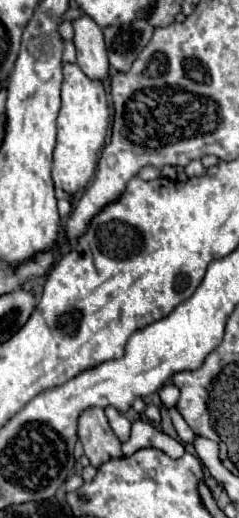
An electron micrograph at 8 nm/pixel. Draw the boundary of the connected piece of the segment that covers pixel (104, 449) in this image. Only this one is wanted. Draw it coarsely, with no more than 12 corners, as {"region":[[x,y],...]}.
{"region":[[103,408],[81,412],[79,438],[93,468],[121,456]]}

